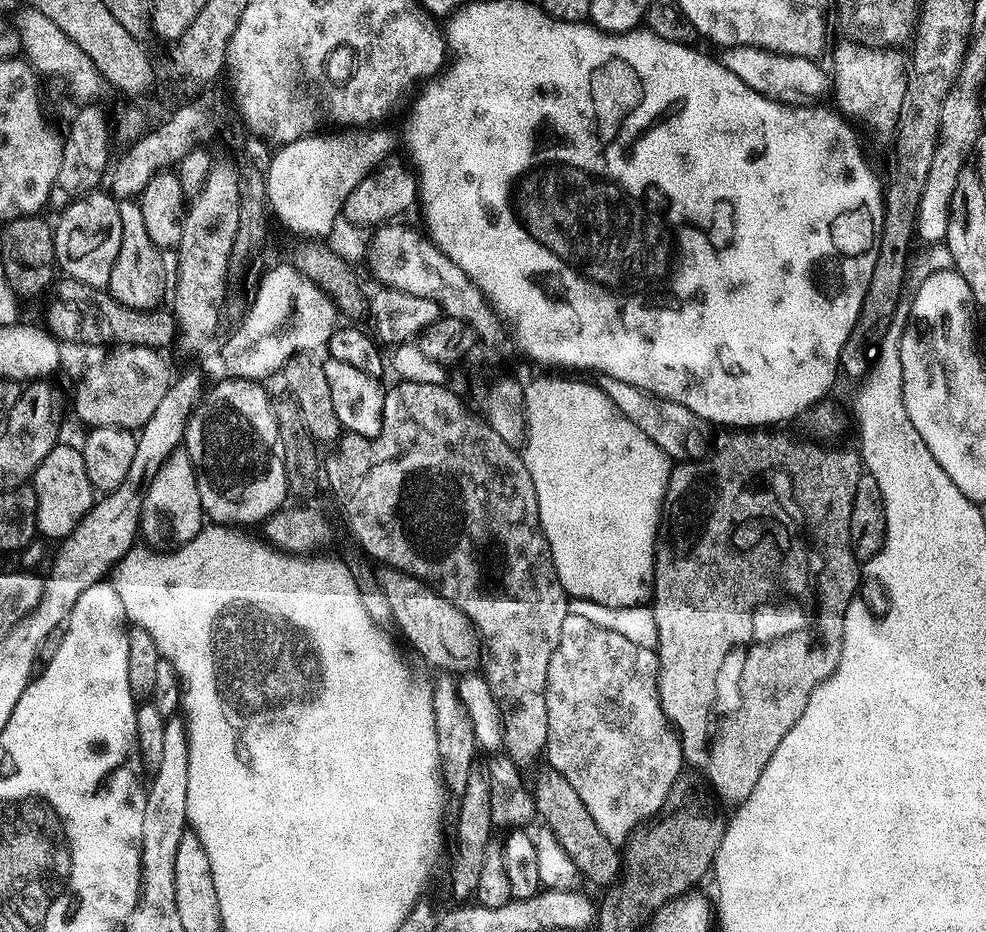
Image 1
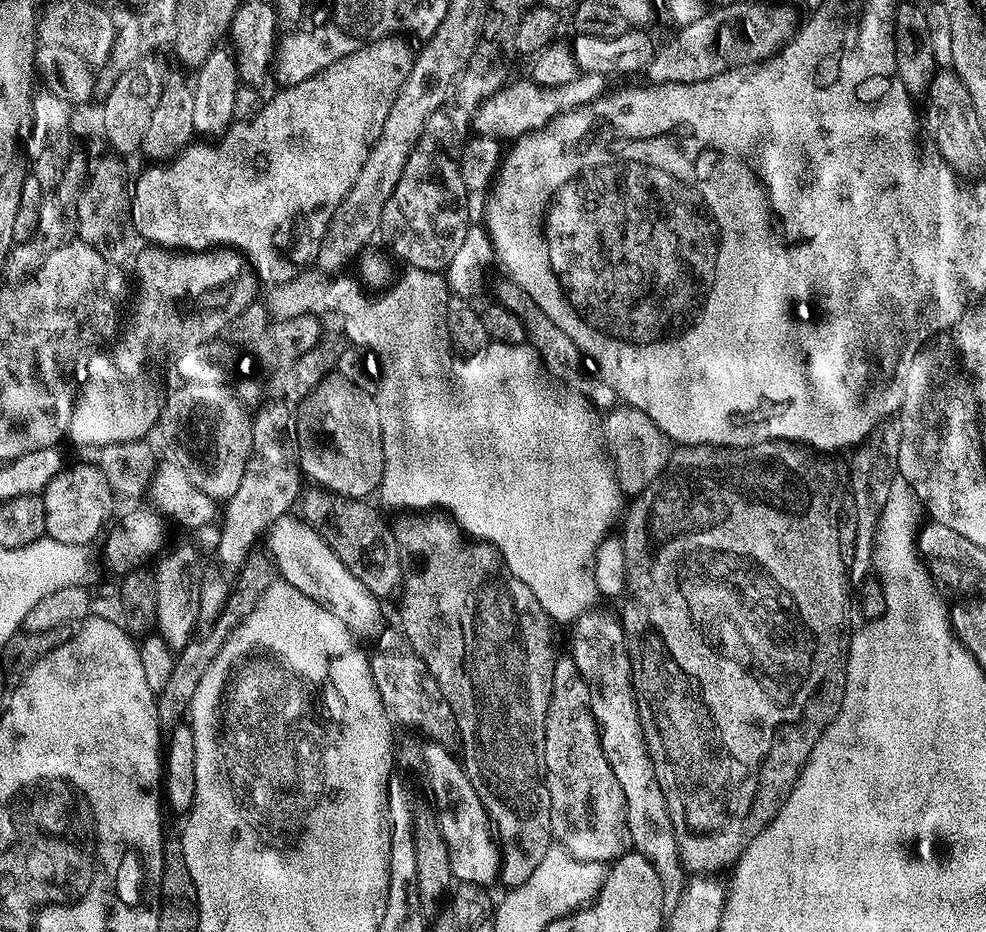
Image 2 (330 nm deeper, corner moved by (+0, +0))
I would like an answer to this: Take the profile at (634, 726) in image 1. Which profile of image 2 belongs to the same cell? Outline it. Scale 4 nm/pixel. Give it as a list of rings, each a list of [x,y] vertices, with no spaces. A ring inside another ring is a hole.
[[[564,654],[559,657],[554,666],[554,686],[550,694],[550,706],[546,714],[546,746],[544,747],[544,781],[550,790],[550,826],[552,827],[552,835],[555,843],[561,848],[565,848],[570,854],[574,854],[574,858],[585,860],[586,862],[614,862],[619,856],[629,851],[630,841],[628,838],[628,823],[624,817],[624,795],[618,786],[618,782],[614,778],[614,774],[610,770],[610,766],[604,757],[604,751],[600,749],[600,733],[596,726],[596,719],[592,717],[592,710],[588,706],[588,687],[584,684],[584,679],[578,674],[578,670],[572,662],[571,655]]]

